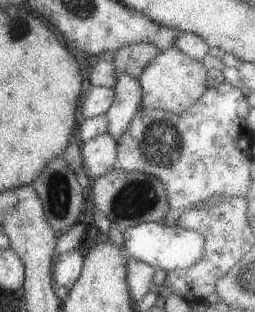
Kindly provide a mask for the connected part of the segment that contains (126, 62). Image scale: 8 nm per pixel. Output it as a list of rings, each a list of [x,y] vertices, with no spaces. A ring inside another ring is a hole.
[[[149,43],[125,45],[114,51],[115,56],[113,56],[112,65],[116,72],[116,78],[125,73],[136,79],[143,68],[160,52],[156,46]]]

